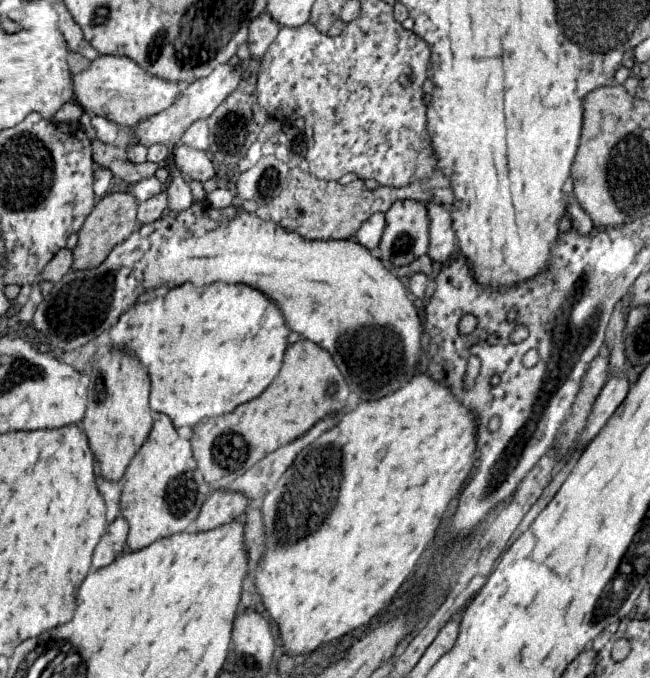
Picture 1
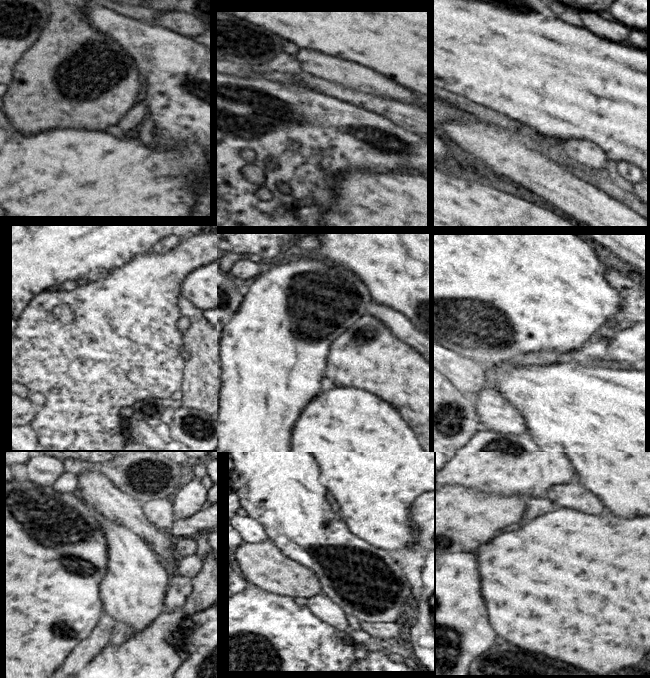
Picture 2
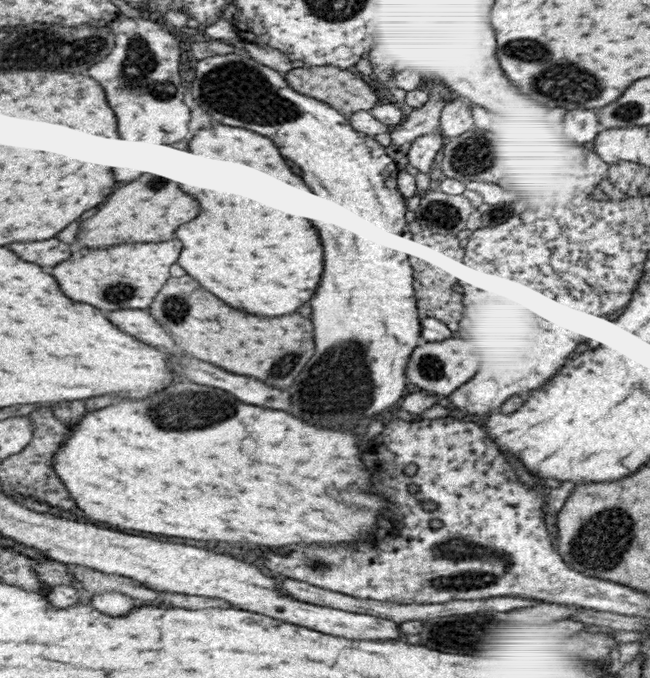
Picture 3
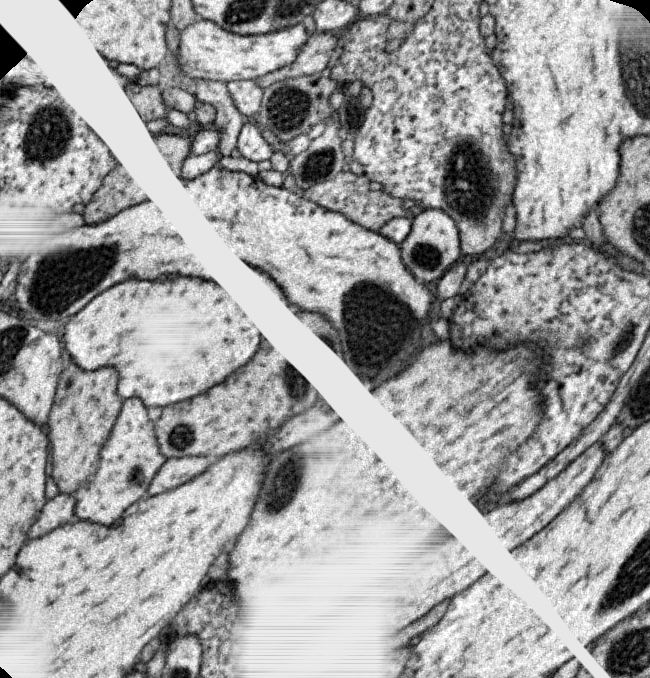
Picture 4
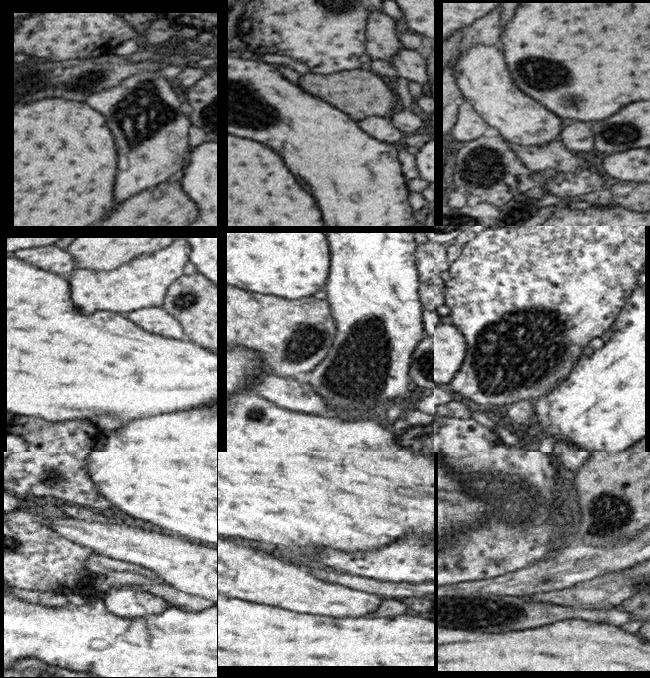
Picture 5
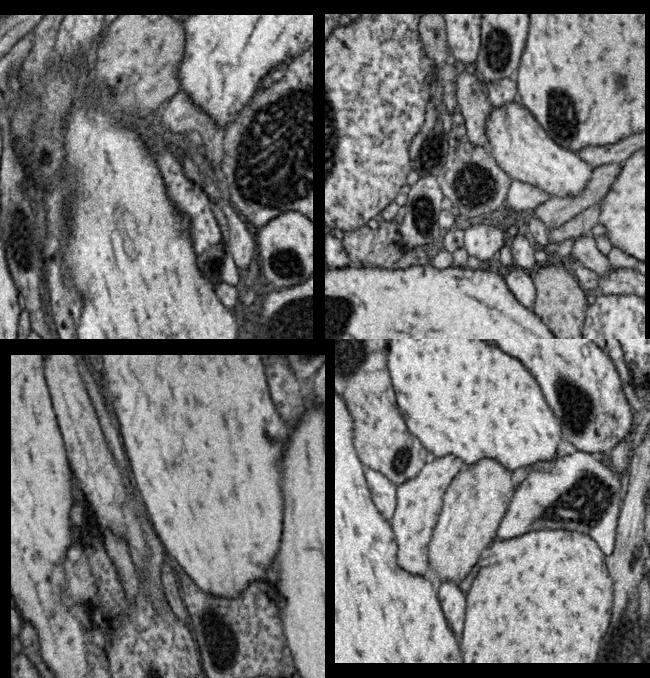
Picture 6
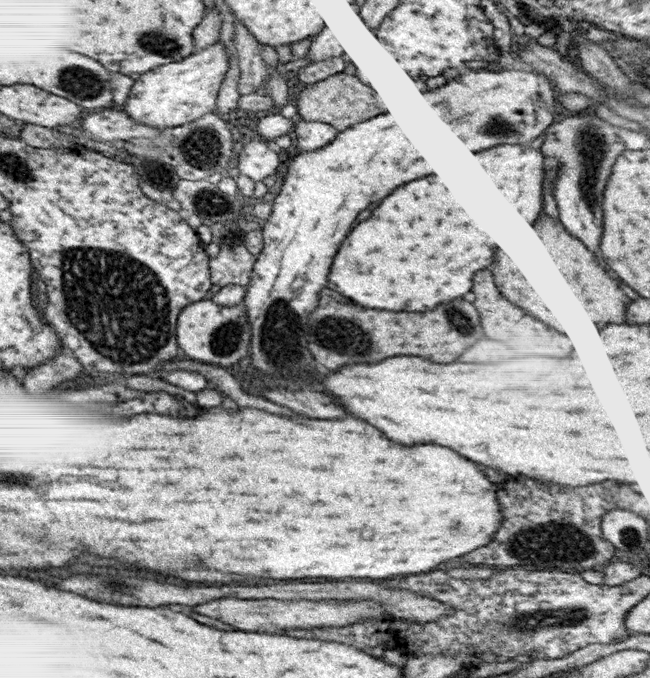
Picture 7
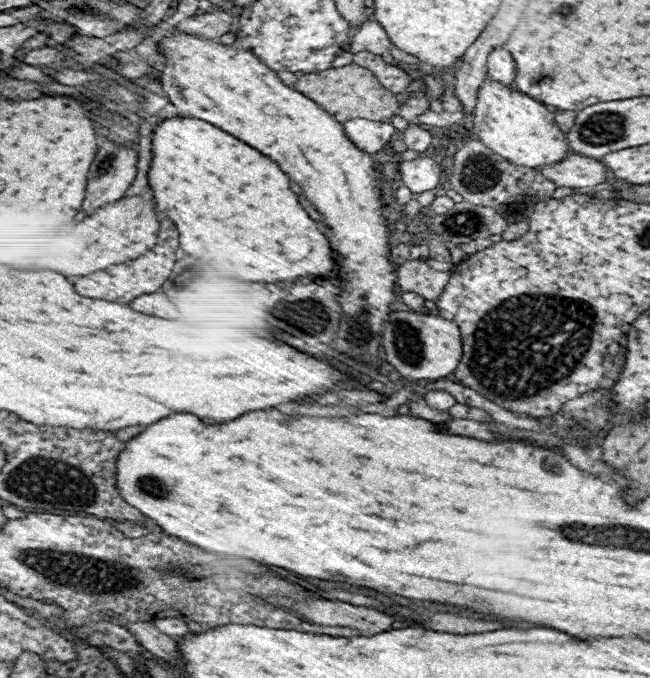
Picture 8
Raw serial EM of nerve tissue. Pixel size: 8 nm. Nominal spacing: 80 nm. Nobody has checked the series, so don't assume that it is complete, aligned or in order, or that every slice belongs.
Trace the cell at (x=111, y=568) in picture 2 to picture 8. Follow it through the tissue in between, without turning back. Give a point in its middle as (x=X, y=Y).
(x=519, y=129)

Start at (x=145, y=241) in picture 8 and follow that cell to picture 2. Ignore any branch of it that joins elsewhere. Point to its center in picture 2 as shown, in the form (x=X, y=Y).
(x=456, y=517)

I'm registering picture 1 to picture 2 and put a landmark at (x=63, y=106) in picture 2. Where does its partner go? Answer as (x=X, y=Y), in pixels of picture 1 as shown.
(x=598, y=140)

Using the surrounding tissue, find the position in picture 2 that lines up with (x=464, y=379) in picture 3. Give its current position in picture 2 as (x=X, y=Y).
(x=208, y=270)

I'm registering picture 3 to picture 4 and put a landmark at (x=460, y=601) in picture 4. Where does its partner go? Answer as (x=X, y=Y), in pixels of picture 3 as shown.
(x=217, y=614)

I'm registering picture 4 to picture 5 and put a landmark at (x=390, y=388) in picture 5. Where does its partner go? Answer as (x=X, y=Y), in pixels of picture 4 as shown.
(x=412, y=306)

